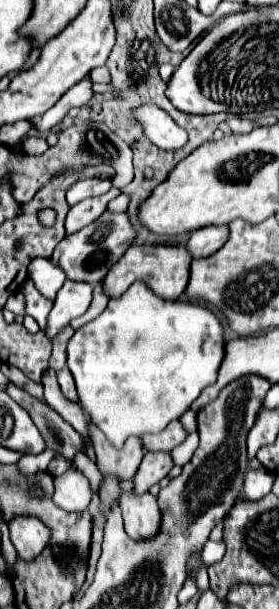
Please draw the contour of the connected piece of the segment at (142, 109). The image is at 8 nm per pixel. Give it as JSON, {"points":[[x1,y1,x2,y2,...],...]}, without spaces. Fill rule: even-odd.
{"points":[[143,104,135,110,147,138,163,150,177,150,185,146,187,132,173,122,173,118,153,104]]}

